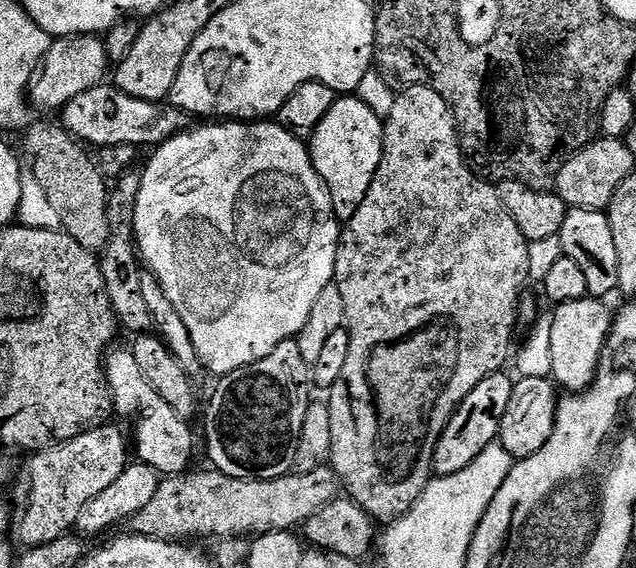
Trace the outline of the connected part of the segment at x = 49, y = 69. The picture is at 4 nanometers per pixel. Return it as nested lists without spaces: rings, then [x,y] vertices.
[[[80,34],[76,38],[58,38],[32,73],[26,98],[40,110],[63,111],[64,105],[74,96],[82,96],[90,88],[101,85],[105,81],[104,73],[108,70],[108,50],[101,39],[96,36]]]

